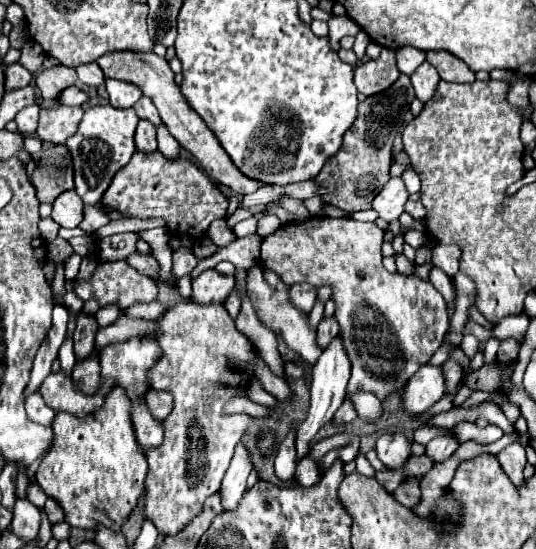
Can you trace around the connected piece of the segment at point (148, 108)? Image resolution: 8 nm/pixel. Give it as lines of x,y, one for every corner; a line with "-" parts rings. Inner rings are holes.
141,96
133,108
135,108
135,112
137,112
137,116
139,116
139,118
147,118
147,120
149,120
149,122
153,122
155,126
159,126
161,116
159,116
159,112
157,112
157,108
155,108
155,104
153,104
153,100
151,100
151,98

